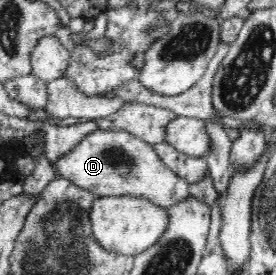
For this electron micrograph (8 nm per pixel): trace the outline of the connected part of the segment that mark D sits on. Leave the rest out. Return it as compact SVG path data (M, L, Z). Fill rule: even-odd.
M98 128L86 135L70 153L58 159L54 170L75 186L90 190L96 198L130 195L148 199L154 205L167 209L184 201L190 194L189 184L166 167L149 143L120 130Z

